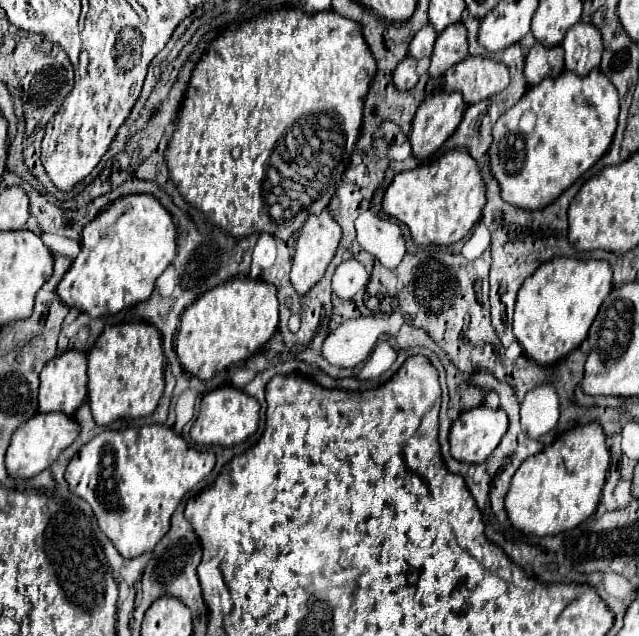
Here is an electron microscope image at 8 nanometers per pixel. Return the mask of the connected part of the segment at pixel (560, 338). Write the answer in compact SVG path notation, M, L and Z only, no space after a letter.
M555 258L537 268L517 294L513 334L525 354L541 366L565 358L587 338L601 302L611 292L611 268L605 260Z

